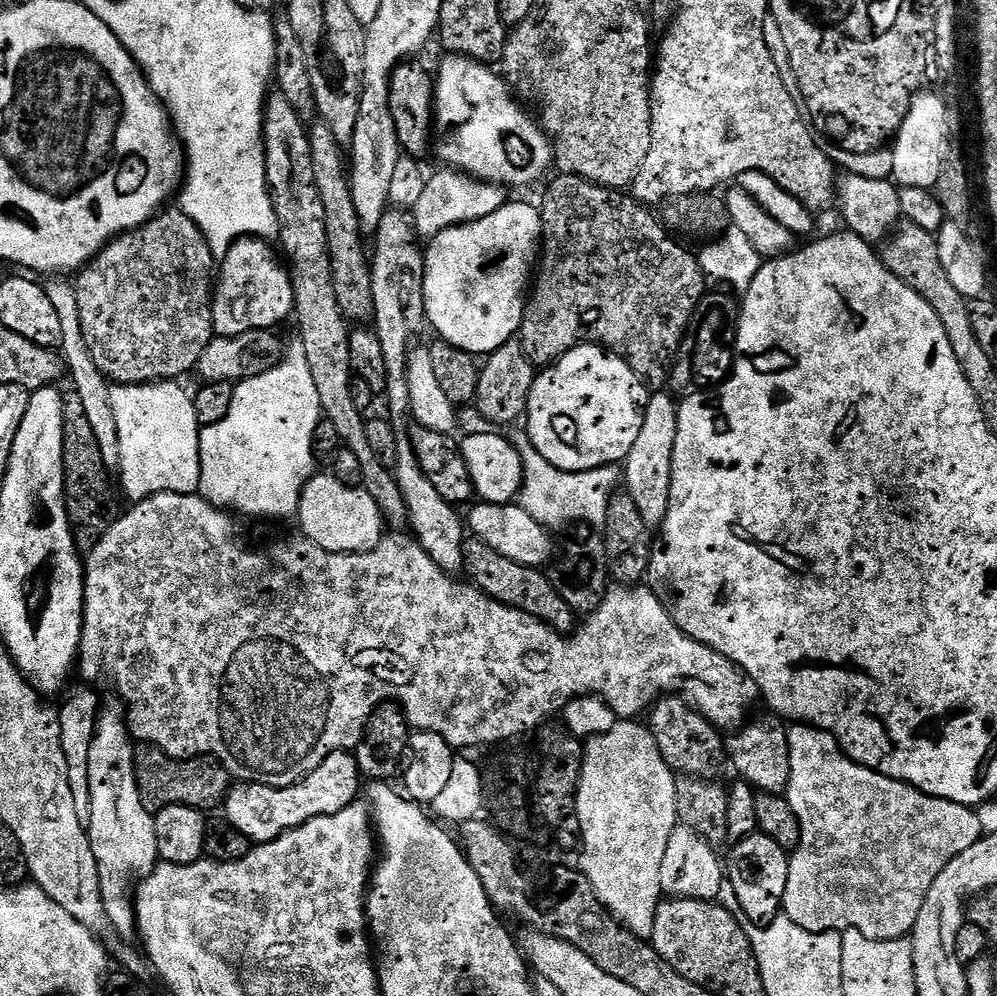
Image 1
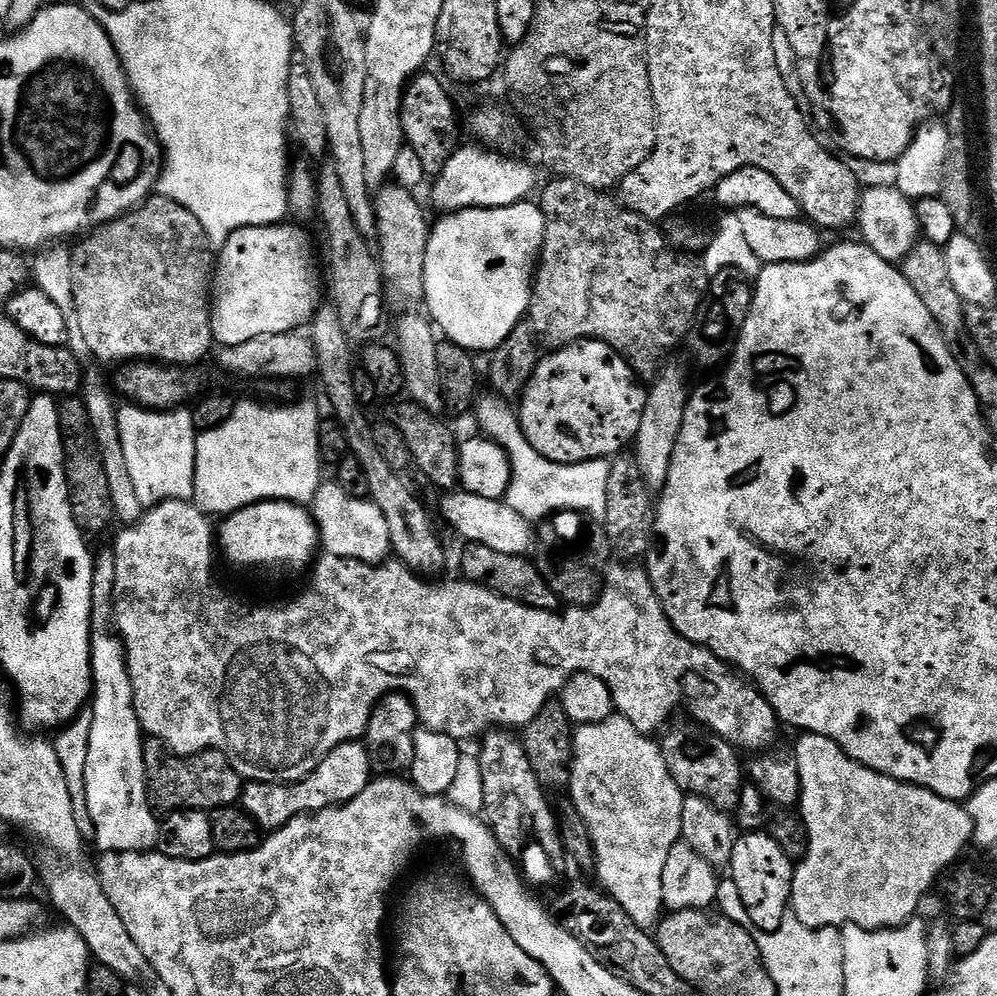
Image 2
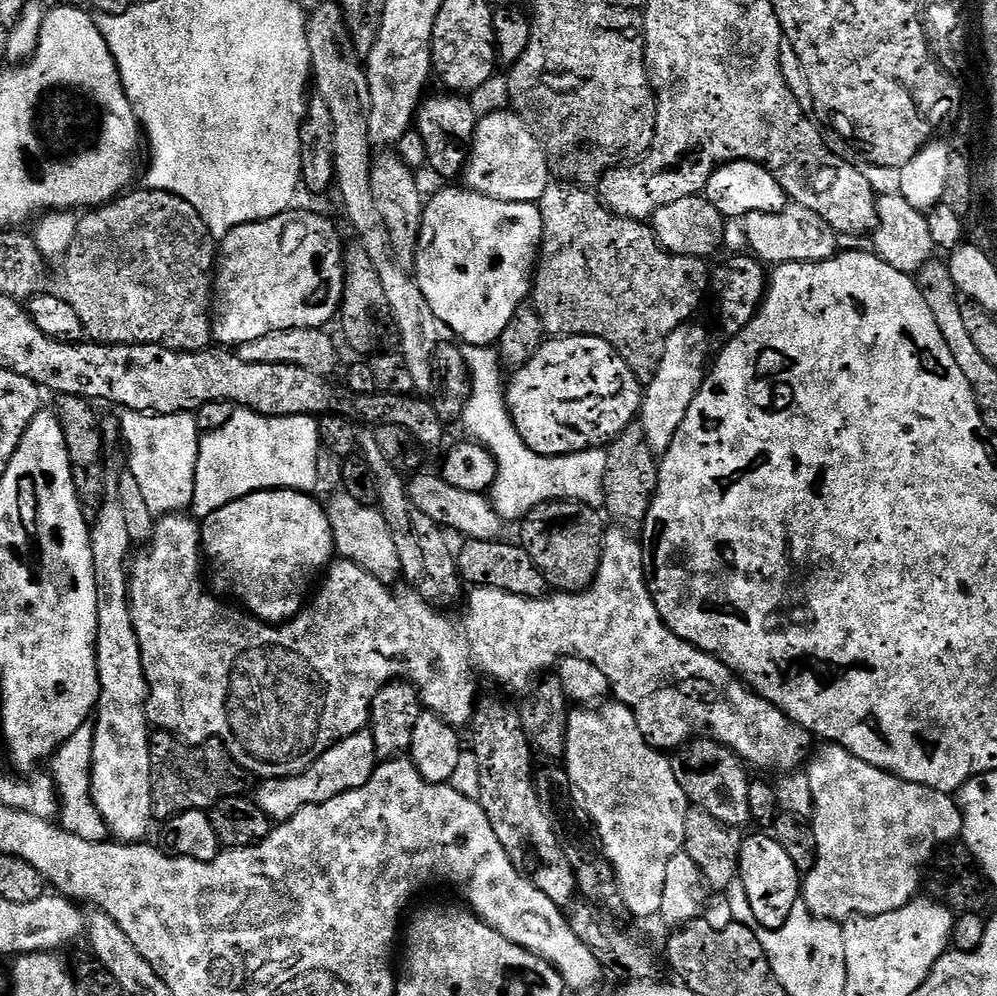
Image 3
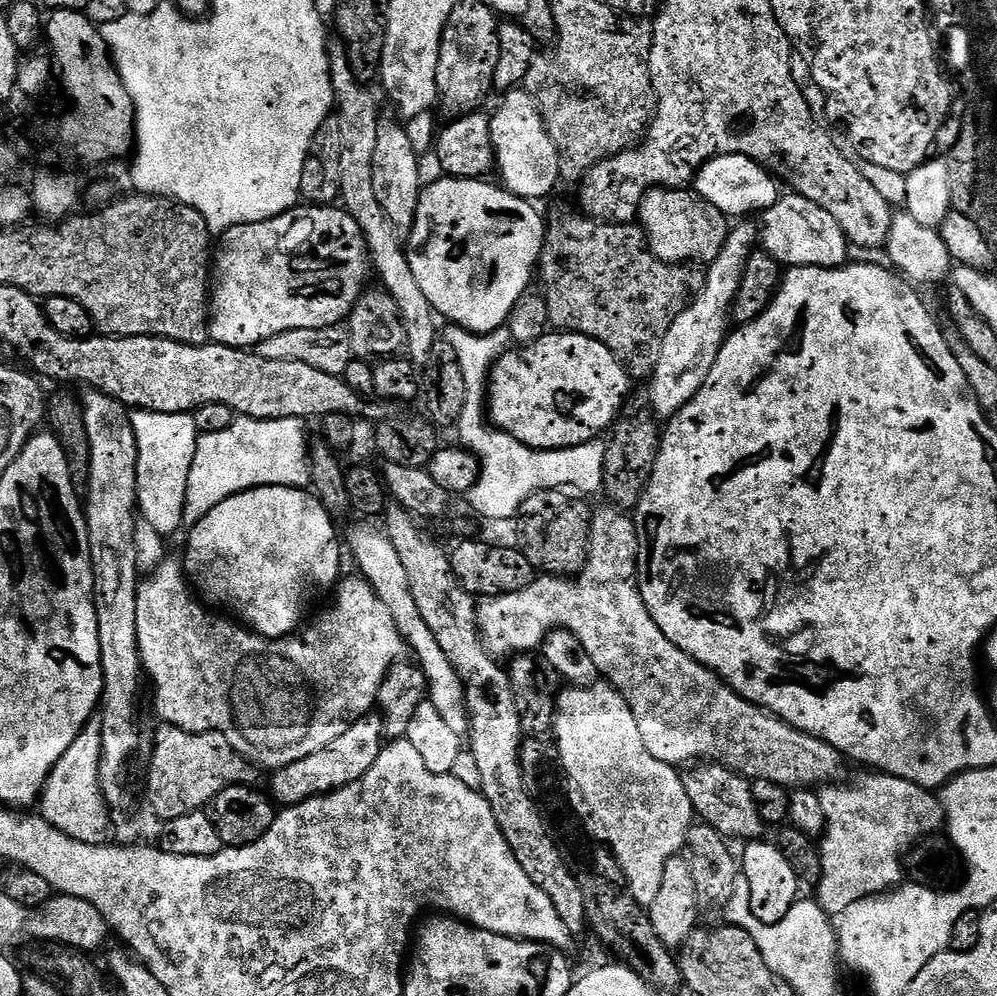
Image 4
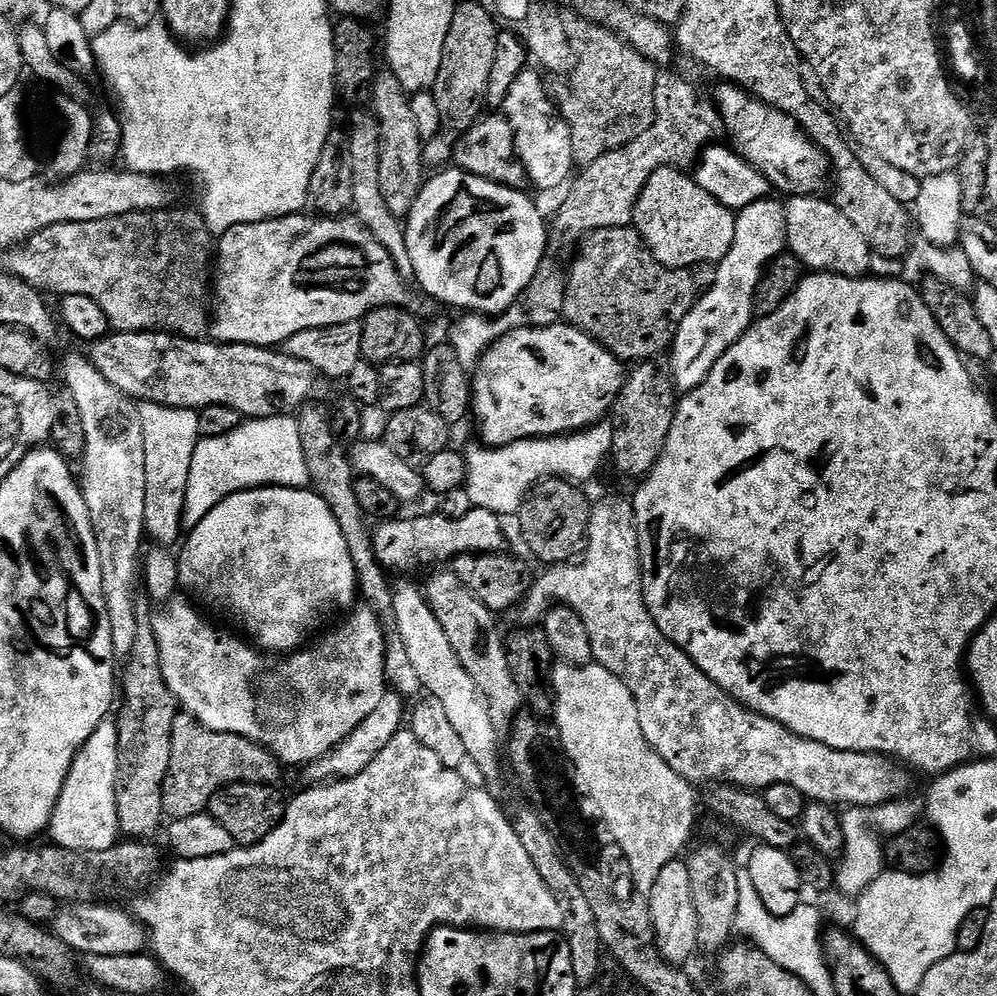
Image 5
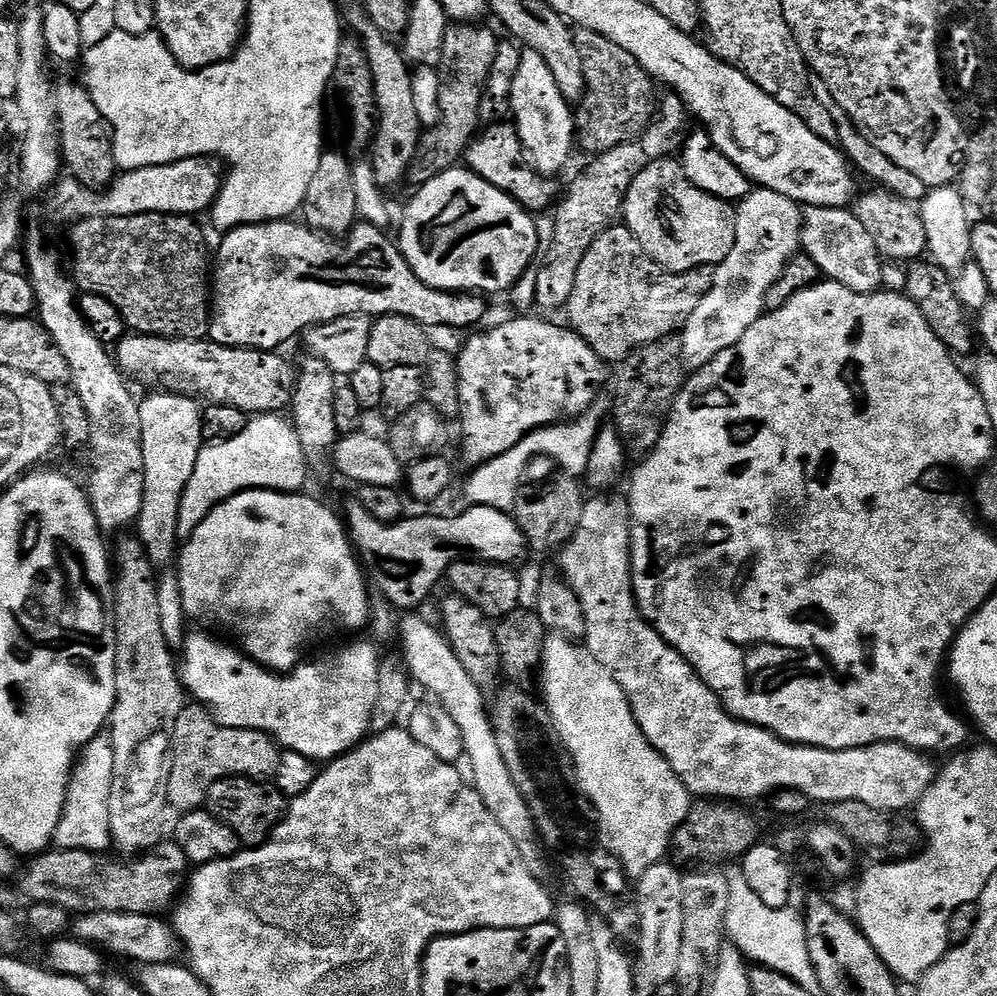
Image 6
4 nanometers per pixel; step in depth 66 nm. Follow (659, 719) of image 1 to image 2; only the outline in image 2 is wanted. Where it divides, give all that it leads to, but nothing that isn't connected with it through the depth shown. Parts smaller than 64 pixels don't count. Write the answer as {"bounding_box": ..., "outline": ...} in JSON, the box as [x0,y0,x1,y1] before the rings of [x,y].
{"bounding_box":[658,719,744,813],"outline":[[[683,719],[669,721],[658,742],[670,776],[687,795],[704,797],[723,812],[733,813],[744,783],[737,749],[703,725]]]}

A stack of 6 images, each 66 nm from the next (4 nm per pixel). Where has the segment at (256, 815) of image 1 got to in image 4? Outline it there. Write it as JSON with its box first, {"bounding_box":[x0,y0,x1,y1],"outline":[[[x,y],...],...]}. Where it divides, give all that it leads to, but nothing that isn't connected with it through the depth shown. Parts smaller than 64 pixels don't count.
{"bounding_box":[271,714,385,806],"outline":[[[380,714],[359,716],[348,725],[346,734],[334,738],[334,742],[330,742],[330,746],[326,746],[323,750],[318,750],[290,766],[275,769],[271,773],[271,799],[277,805],[291,806],[350,786],[354,782],[358,782],[358,778],[362,778],[362,774],[366,774],[366,770],[370,770],[370,766],[374,766],[374,762],[378,762],[378,754],[384,748],[385,743],[382,716]]]}

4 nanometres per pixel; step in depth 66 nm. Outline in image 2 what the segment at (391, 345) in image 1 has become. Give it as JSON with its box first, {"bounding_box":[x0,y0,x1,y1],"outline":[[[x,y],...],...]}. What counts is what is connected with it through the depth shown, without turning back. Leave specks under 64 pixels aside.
{"bounding_box":[375,182,430,304],"outline":[[[395,182],[385,183],[375,193],[376,239],[380,271],[384,274],[384,291],[387,299],[396,304],[420,304],[424,298],[426,274],[426,246],[430,219],[413,193]]]}

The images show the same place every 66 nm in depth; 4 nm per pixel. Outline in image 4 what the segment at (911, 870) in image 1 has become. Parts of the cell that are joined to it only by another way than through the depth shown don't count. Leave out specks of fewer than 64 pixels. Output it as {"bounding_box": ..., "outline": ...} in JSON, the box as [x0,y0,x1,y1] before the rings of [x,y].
{"bounding_box":[818,775,946,914],"outline":[[[868,775],[872,776],[860,776],[853,784],[829,783],[818,792],[824,815],[824,834],[818,844],[822,858],[818,903],[829,914],[839,914],[846,906],[854,906],[854,902],[895,889],[905,879],[904,859],[908,853],[925,838],[939,833],[946,824],[944,806],[935,791],[897,776]]]}

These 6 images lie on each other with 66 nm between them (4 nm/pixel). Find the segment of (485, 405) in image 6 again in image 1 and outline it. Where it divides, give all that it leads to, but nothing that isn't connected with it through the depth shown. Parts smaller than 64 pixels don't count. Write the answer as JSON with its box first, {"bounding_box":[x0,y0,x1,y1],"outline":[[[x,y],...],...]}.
{"bounding_box":[526,344,650,472],"outline":[[[580,344],[537,375],[530,390],[526,431],[532,445],[563,472],[589,472],[627,460],[638,434],[650,388],[621,358],[598,344]]]}

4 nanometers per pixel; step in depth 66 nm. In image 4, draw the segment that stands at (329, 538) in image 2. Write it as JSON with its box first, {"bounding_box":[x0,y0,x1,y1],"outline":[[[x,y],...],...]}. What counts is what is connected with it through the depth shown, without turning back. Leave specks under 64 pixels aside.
{"bounding_box":[346,522,470,738],"outline":[[[356,522],[349,534],[346,536],[346,544],[352,547],[352,552],[356,558],[359,573],[371,584],[372,588],[386,602],[394,622],[398,626],[400,636],[405,645],[413,652],[415,663],[428,679],[427,699],[431,700],[434,706],[438,706],[438,714],[442,714],[443,720],[454,729],[454,734],[464,738],[468,736],[470,721],[468,719],[468,702],[466,699],[466,689],[458,670],[450,662],[448,655],[438,644],[438,638],[426,624],[422,614],[419,613],[418,606],[414,602],[414,594],[410,594],[410,578],[406,578],[406,570],[402,567],[402,558],[398,558],[398,550],[390,542],[387,531],[379,527],[371,528],[371,523]]]}

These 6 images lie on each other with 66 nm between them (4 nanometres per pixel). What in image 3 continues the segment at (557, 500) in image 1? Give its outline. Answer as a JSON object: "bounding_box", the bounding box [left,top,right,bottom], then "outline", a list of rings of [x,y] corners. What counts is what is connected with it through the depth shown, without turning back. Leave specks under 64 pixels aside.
{"bounding_box":[462,351,606,521],"outline":[[[492,351],[480,352],[480,360],[476,360],[476,396],[470,394],[466,402],[466,410],[462,417],[462,425],[469,432],[471,439],[489,452],[496,459],[496,477],[490,489],[492,509],[500,516],[501,521],[523,521],[529,512],[550,500],[570,500],[577,504],[597,506],[604,503],[604,475],[606,474],[606,451],[603,447],[587,448],[585,452],[575,452],[569,456],[543,456],[530,446],[524,444],[523,438],[514,426],[512,416],[508,412],[506,399],[506,372],[501,360],[492,360]]]}

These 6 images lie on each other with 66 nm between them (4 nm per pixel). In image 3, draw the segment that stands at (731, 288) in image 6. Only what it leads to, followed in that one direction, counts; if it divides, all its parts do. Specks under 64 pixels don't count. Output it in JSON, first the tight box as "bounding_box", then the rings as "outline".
{"bounding_box":[638,326,709,454],"outline":[[[685,326],[670,334],[662,362],[654,378],[646,385],[646,395],[640,401],[638,426],[644,432],[644,441],[656,454],[664,453],[670,442],[674,442],[674,434],[678,434],[678,426],[682,426],[682,418],[686,418],[690,402],[694,402],[698,390],[704,384],[706,365],[709,363],[704,353],[704,332],[692,327]]]}

